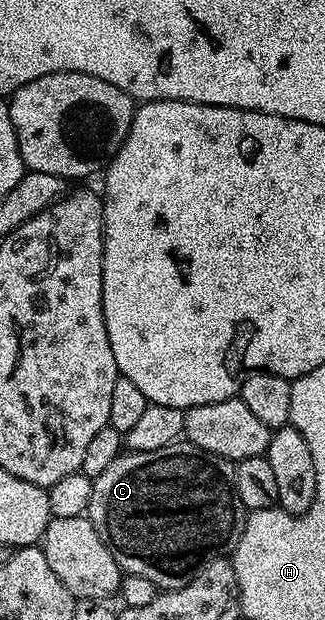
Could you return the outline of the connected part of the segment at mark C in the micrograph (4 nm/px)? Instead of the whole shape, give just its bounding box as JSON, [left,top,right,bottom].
[87,440,247,591]

